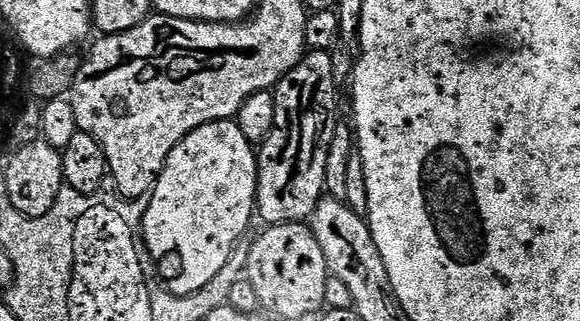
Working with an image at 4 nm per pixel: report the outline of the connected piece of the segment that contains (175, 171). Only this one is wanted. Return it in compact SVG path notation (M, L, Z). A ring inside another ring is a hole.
M226 120L223 122L208 122L199 128L195 128L190 134L184 138L179 144L175 144L175 148L171 152L171 156L167 156L167 164L163 168L163 172L157 178L157 185L153 187L150 196L150 206L146 210L145 218L142 220L140 233L143 235L144 249L149 252L154 259L169 258L174 254L181 261L181 271L167 283L167 289L173 294L193 294L199 292L205 285L210 284L218 275L219 270L223 268L231 256L232 250L236 246L236 242L240 240L246 231L250 229L249 221L254 221L255 207L257 204L257 155L255 147L247 140L247 136L243 136L243 132L239 132L236 121Z

